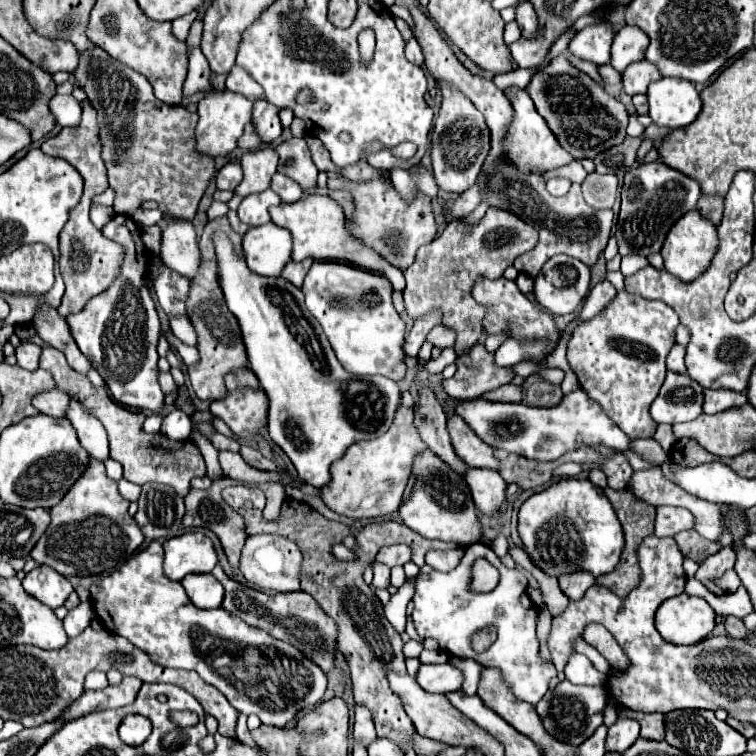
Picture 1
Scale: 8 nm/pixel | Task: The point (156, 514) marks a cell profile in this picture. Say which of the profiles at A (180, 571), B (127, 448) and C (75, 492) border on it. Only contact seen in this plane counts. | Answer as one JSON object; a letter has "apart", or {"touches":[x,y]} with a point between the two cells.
{"A":{"touches":[174,536]},"B":{"touches":[166,484]},"C":{"touches":[138,526]}}

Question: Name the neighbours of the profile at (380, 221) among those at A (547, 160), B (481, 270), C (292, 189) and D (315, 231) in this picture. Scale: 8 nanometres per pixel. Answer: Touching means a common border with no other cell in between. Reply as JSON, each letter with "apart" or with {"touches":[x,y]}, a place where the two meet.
{"A":"apart","B":{"touches":[417,250]},"C":"apart","D":{"touches":[371,248]}}

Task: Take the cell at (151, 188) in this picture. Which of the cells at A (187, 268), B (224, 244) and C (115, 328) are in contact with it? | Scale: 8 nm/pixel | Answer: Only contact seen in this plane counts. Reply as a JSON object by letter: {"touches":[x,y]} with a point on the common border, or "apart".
{"A":{"touches":[177,220]},"B":"apart","C":{"touches":[123,214]}}

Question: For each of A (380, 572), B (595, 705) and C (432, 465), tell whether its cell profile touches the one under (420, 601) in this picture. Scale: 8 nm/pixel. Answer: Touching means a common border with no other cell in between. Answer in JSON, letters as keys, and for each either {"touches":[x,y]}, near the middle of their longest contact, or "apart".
{"A":"apart","B":{"touches":[542,697]},"C":{"touches":[473,543]}}

